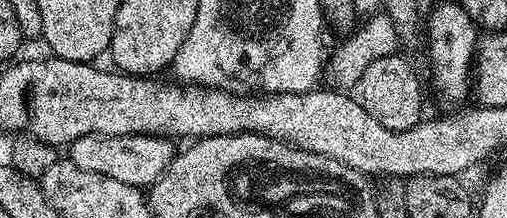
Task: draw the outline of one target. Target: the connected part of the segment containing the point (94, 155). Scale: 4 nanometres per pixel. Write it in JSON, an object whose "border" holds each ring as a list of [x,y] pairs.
{"border":[[[86,135],[70,143],[69,158],[77,169],[101,173],[105,177],[113,177],[113,181],[125,181],[125,185],[147,189],[163,176],[171,164],[173,150],[167,143],[170,142],[154,135]]]}

